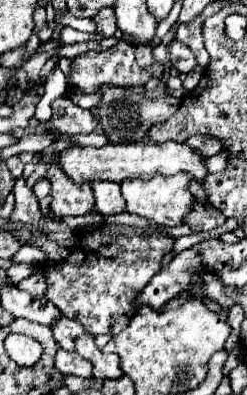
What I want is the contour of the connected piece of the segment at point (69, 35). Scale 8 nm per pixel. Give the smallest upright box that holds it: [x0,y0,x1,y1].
[52,27,104,49]

